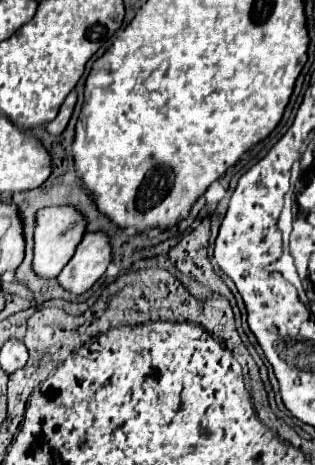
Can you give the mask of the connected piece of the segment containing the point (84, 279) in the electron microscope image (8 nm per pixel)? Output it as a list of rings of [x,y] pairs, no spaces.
[[[88,232],[72,260],[58,274],[58,282],[72,294],[84,294],[112,262],[112,244],[104,232]]]

